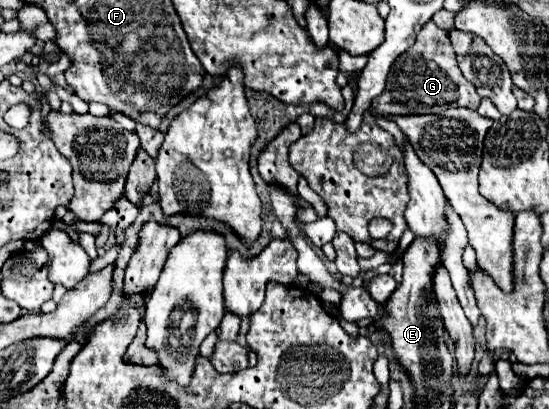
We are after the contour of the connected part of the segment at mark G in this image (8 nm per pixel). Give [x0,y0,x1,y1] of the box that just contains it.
[372,21,480,115]

